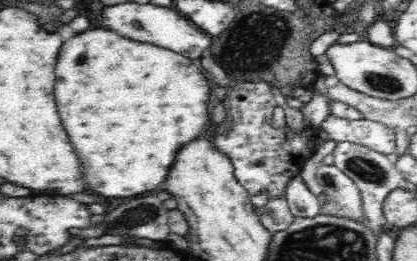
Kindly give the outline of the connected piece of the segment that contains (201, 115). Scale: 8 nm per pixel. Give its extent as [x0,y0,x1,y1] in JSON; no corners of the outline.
[56,30,216,198]

